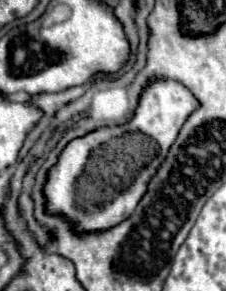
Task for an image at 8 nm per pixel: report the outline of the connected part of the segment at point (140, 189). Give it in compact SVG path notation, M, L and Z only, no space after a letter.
M151 80L141 94L133 118L123 126L107 126L69 142L45 184L47 210L75 222L75 230L107 230L129 218L147 190L147 182L167 156L183 122L197 108L193 94L179 82Z

